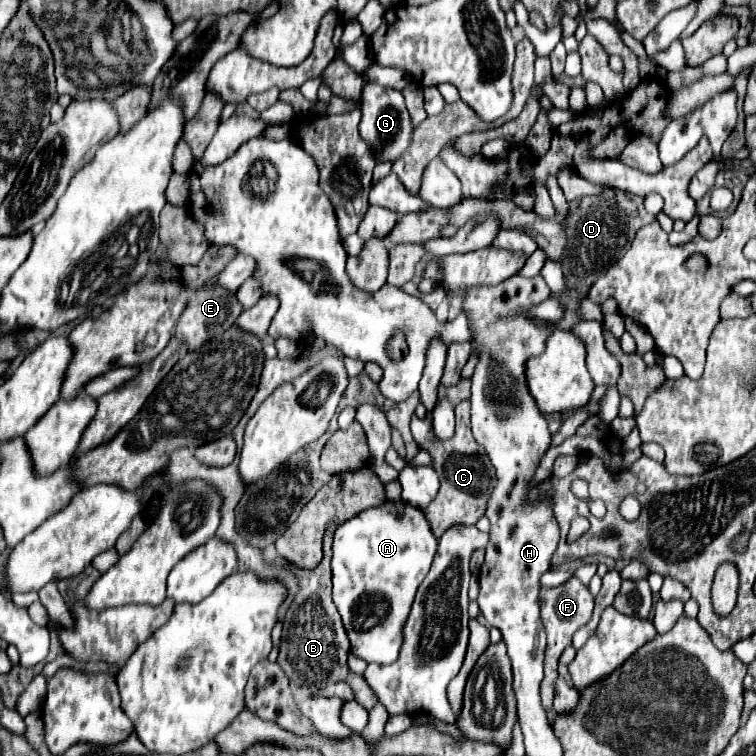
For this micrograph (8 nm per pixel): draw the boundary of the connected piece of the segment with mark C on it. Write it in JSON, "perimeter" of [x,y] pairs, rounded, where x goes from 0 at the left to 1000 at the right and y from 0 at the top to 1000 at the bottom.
{"perimeter":[[[611,530],[608,536],[603,536],[603,557],[606,557],[603,575],[593,583],[577,581],[577,575],[571,570],[571,562],[566,557],[550,554],[550,549],[545,552],[542,560],[542,570],[545,570],[548,583],[553,586],[556,594],[569,599],[571,618],[577,620],[577,626],[585,626],[582,649],[579,649],[577,660],[571,660],[571,665],[561,673],[561,684],[566,684],[566,692],[571,697],[571,705],[577,708],[577,713],[582,713],[582,708],[598,694],[630,694],[630,689],[640,681],[646,655],[648,655],[651,644],[656,642],[656,634],[653,634],[651,623],[646,623],[648,610],[646,610],[643,599],[638,597],[638,591],[624,578],[624,570],[622,570],[622,533],[619,530]]]}

